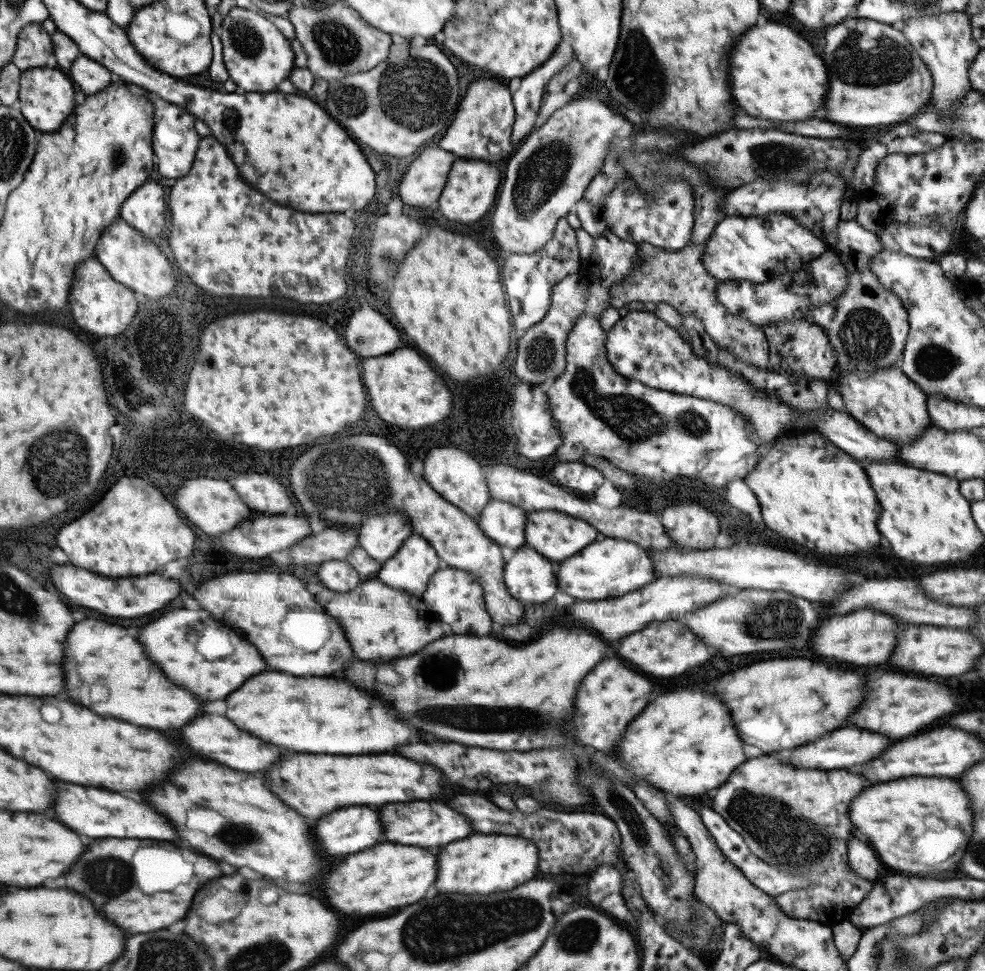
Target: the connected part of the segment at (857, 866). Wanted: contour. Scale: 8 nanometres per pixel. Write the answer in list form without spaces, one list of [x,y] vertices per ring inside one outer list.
[[[856,834],[855,840],[853,837],[847,840],[846,856],[855,875],[868,881],[878,878],[882,864],[875,852]]]

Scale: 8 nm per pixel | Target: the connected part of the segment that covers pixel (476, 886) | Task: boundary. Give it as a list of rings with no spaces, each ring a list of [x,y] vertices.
[[[467,836],[463,840],[443,846],[437,854],[435,890],[457,894],[489,894],[511,890],[537,872],[537,848],[517,836]]]

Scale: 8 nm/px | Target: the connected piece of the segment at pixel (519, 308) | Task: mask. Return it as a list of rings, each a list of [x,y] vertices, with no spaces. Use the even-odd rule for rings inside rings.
[[[565,218],[556,222],[552,237],[537,252],[510,254],[503,260],[501,284],[517,336],[545,316],[550,305],[551,288],[565,276],[578,272],[580,266],[574,229],[569,227]]]

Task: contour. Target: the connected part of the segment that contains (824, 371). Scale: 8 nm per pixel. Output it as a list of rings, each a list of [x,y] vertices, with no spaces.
[[[807,319],[802,320],[782,320],[773,322],[770,326],[763,328],[768,342],[768,362],[769,370],[779,373],[789,373],[795,377],[807,377],[828,383],[836,365],[835,349],[829,344],[824,330]]]

